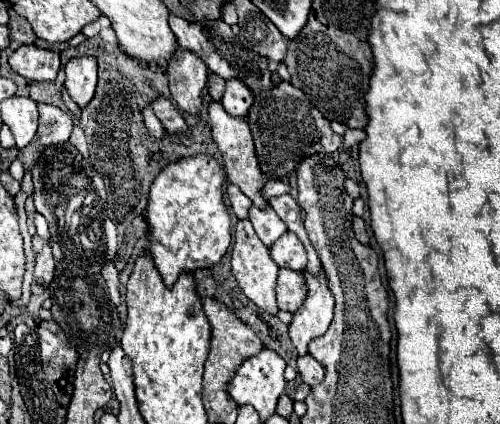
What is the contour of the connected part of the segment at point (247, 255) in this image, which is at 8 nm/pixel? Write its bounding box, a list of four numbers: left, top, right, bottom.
[232,219,278,315]

